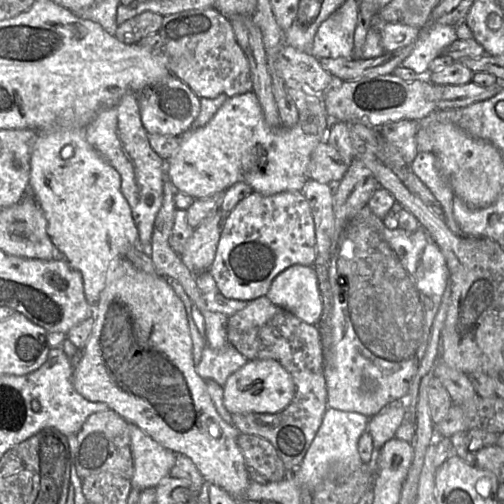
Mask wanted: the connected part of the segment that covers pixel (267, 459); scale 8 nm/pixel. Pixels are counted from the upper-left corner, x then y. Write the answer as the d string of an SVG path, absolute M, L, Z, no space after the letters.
M240 433L238 445L250 471L257 471L268 482L285 478L284 464L272 444L257 435Z

